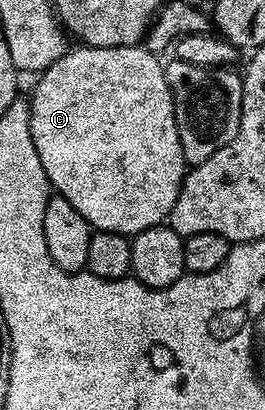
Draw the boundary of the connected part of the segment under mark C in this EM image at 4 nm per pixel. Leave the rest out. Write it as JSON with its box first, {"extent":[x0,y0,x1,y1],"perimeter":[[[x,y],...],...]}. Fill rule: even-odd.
{"extent":[29,46,188,238],"perimeter":[[[142,46],[128,48],[75,47],[71,47],[51,68],[47,68],[37,77],[38,85],[34,88],[34,96],[29,97],[32,142],[36,142],[36,154],[40,154],[40,162],[48,174],[51,189],[57,195],[68,198],[68,202],[72,202],[72,206],[76,206],[76,210],[80,210],[80,214],[84,214],[91,229],[99,232],[115,232],[121,236],[133,238],[140,230],[148,230],[152,226],[163,223],[169,217],[172,206],[180,194],[182,179],[186,177],[188,171],[188,165],[180,146],[180,134],[176,130],[174,103],[172,94],[168,90],[164,64],[155,53],[147,52]]]}

